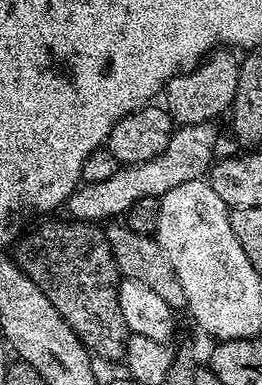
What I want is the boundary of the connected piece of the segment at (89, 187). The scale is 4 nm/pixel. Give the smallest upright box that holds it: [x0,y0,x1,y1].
[63,123,217,224]

